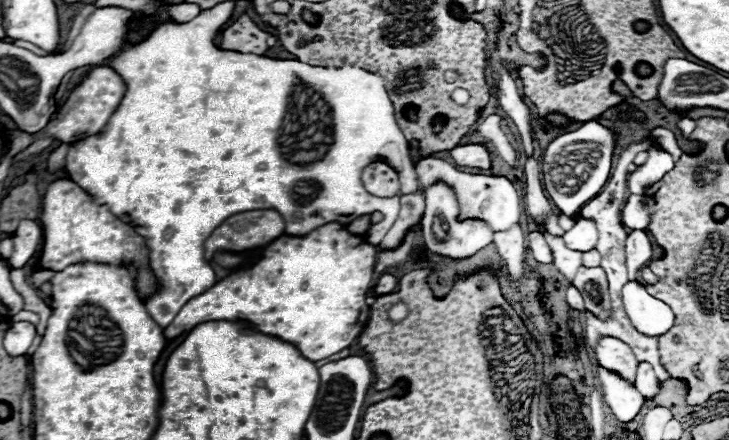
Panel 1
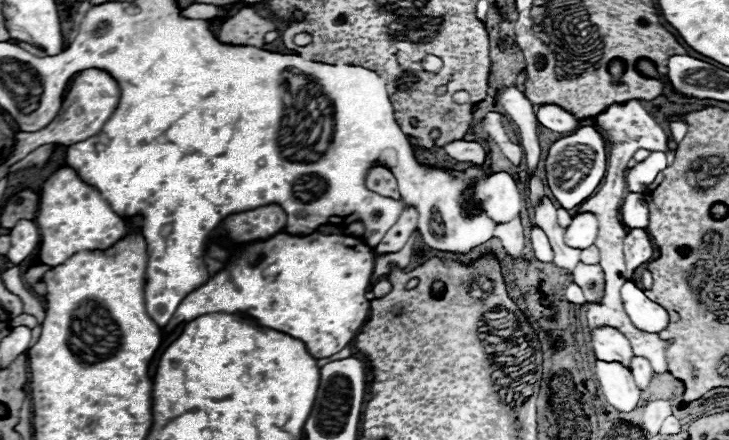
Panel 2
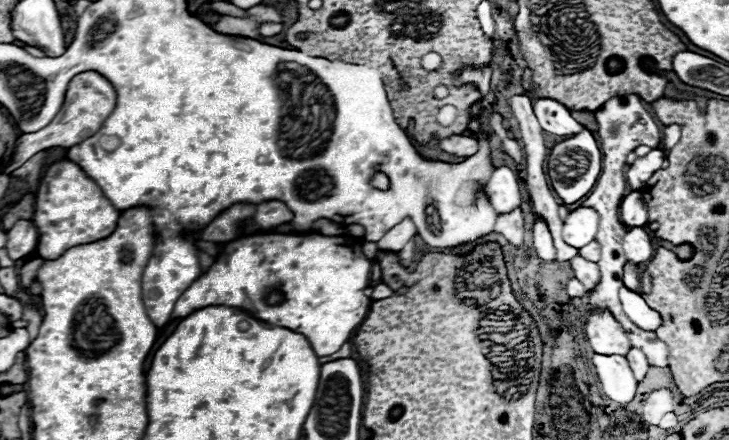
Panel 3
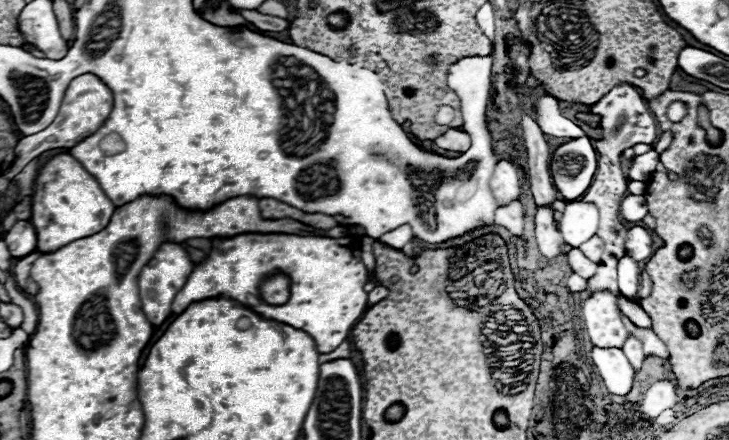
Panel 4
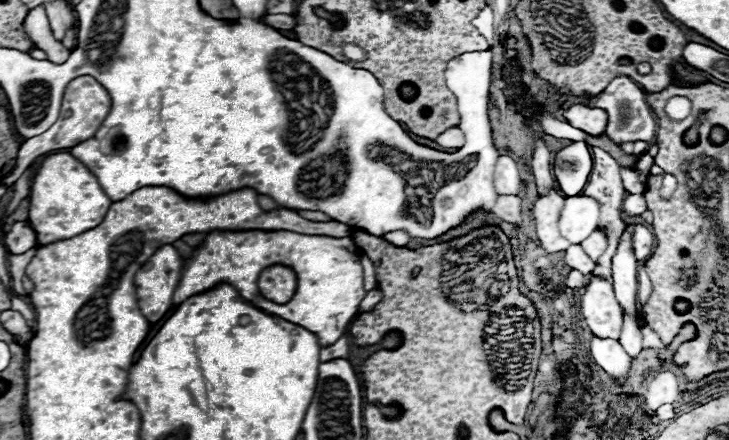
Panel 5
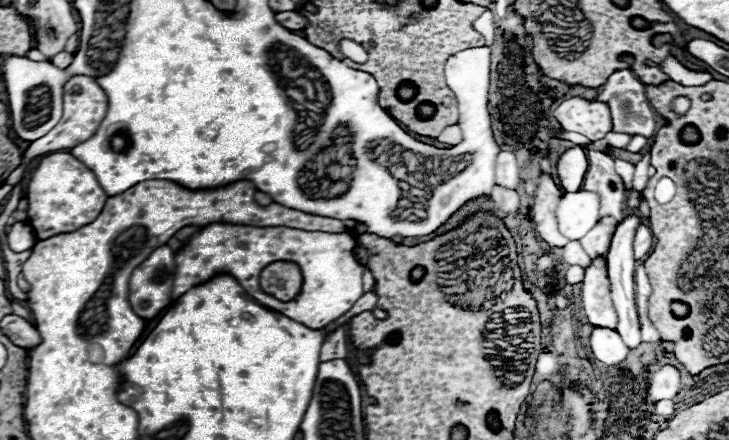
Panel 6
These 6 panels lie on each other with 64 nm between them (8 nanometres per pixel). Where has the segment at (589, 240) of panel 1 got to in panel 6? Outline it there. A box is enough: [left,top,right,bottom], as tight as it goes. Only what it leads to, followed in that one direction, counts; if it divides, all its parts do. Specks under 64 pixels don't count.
[556,192,600,240]

